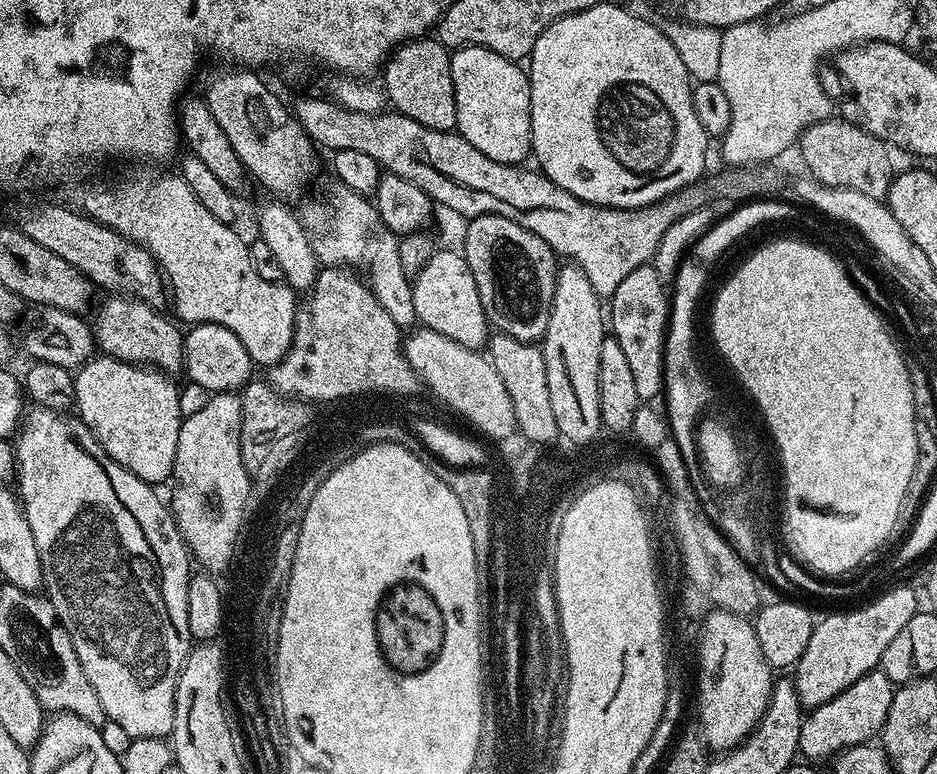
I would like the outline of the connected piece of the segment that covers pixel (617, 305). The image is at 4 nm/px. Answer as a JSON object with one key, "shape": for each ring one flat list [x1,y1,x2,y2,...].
{"shape":[[651,263,638,266,618,285,610,298,610,332,622,346,641,401,652,402,664,391,664,338,668,330,670,296,666,285,658,282]]}

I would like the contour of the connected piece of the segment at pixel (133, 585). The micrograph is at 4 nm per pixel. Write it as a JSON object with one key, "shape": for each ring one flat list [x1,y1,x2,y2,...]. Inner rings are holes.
{"shape":[[32,406,27,409,26,415,19,427,18,435,14,440,14,451,16,453,16,475,15,479,20,480,20,488,18,487,18,496,22,501,22,507,26,518,30,522,30,530,34,534,34,542,38,545,38,558,42,562,42,570,44,571,44,586,43,591,46,593,48,600,54,606,57,618,60,619,60,625,64,627,70,634,70,642,74,642,74,650,78,654,78,662,82,662,82,670,86,670,86,678,90,678,90,686,94,686,94,691,98,693,98,699,102,701,102,710,105,717,109,721,118,723,122,729,126,730,131,738,168,738,172,735,172,727,174,726,174,694,176,693,176,683,180,677,180,671,184,668,184,663,188,657,188,653,194,647,194,641,190,634,190,626,187,618,187,586,190,577,190,553,187,544,185,544,180,531,176,525,176,520,172,517,171,507,167,503,160,501,160,496,155,487,147,484,142,478,138,478,134,474,130,474,130,470,126,470,118,462,114,462,114,458,110,458,110,454,106,454,106,450,102,450,102,446,96,441,96,435,82,423,79,418,72,414,61,414,50,410,49,408,40,408]]}

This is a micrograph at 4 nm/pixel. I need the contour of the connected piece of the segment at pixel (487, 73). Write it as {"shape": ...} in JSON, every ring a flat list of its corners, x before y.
{"shape":[[473,44,467,48,458,48,451,53,452,61,450,62,450,74,454,78,454,98,458,106,458,118,456,119,455,131,466,138,466,142,470,142,470,146,474,146,474,150,482,150,482,154,486,154,486,158,494,158,494,162,502,162,503,164,523,165,524,160,529,159,532,152,532,107,530,106,530,82,528,81,527,71,517,61,508,60,502,54,498,54,489,48,479,48]]}

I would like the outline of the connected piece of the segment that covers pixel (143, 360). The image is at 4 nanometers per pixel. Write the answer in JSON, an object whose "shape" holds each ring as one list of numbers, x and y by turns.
{"shape":[[108,294,96,312,92,334,96,347,105,356,131,364,151,366,165,374,179,373,184,366,184,332,167,320,159,307,138,300,131,294]]}

